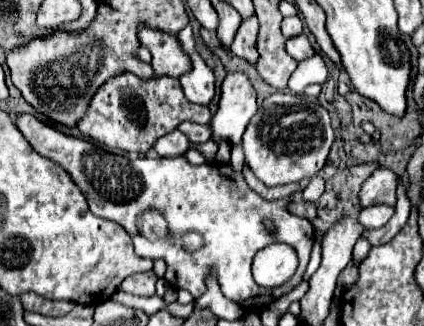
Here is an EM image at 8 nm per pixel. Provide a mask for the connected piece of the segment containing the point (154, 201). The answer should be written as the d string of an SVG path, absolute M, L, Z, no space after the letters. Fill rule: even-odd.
M18 114L16 126L34 150L58 162L72 176L76 186L86 196L92 214L122 224L132 236L134 250L138 256L152 260L164 258L168 268L172 268L176 274L176 288L188 290L194 298L206 292L206 278L214 274L222 294L228 300L242 304L242 308L264 310L270 302L278 300L282 294L290 292L302 282L314 244L312 222L306 218L292 216L286 210L290 200L268 202L260 198L254 190L248 188L244 176L238 176L228 164L224 166L214 162L192 166L184 156L130 160L126 156L110 154L94 146L92 142L66 136L30 114ZM146 210L156 210L166 218L170 230L166 240L150 242L142 234L138 234L138 216L142 216L142 212ZM264 218L274 222L274 236L264 230ZM188 232L198 232L200 236L204 236L204 246L200 250L184 250L182 236ZM274 242L290 244L298 252L300 266L292 280L284 286L264 288L252 278L252 260L258 250Z

